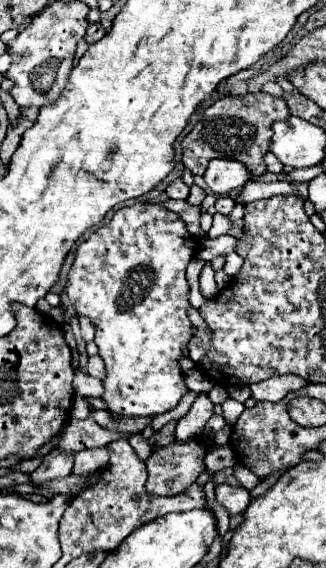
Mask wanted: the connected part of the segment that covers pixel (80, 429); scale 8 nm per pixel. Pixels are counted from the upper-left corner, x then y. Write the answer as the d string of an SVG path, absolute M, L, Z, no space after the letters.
M88 414L88 418L84 418L84 420L72 418L68 422L68 430L64 430L62 438L58 440L56 450L60 450L60 452L78 452L78 450L86 450L86 448L102 448L108 442L118 440L118 438L120 438L118 434L98 426L92 420L92 414Z

